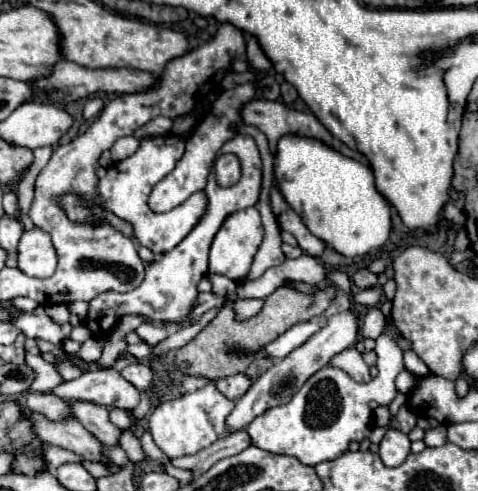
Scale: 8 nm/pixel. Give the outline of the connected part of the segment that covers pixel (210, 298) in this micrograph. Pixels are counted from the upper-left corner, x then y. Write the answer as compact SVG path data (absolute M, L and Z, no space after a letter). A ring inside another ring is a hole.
M199 293L199 295L197 295L195 305L193 305L191 313L189 313L189 319L201 317L205 311L209 311L209 309L213 309L213 307L221 305L223 301L225 301L225 299L221 299L221 297L217 297L217 295L213 295L213 293Z

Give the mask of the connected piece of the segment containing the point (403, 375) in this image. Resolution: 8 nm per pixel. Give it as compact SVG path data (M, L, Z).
M401 371L395 379L395 387L397 387L397 391L407 393L409 389L413 389L413 375L409 371Z

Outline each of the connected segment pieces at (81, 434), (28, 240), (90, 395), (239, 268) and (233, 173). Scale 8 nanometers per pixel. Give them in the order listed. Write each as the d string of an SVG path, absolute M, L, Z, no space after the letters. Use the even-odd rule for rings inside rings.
M31 413L31 421L35 423L37 437L41 437L41 441L45 441L47 445L57 445L79 453L89 461L103 463L103 443L97 437L93 437L93 433L89 433L77 419L53 423L41 417L39 413Z
M39 227L23 231L17 247L19 269L29 277L51 277L57 267L57 253L51 235Z
M99 369L83 373L53 389L67 401L91 401L97 405L113 405L131 411L139 403L139 389L133 387L119 371Z
M247 207L243 211L235 211L231 213L221 229L217 231L213 243L211 243L211 253L209 253L209 271L211 273L219 273L219 275L225 275L233 281L241 281L249 267L251 267L251 261L253 261L253 255L257 251L257 247L261 245L261 239L263 239L263 225L261 225L261 215L255 207Z
M219 155L215 161L215 177L219 185L235 185L241 179L241 163L235 155Z

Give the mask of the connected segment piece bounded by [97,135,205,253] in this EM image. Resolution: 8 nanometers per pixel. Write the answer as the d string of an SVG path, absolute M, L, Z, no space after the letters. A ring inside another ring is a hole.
M167 135L167 137L143 139L139 149L131 157L109 165L105 177L99 179L99 183L97 183L103 205L107 209L111 209L117 217L129 221L135 231L135 241L139 245L149 247L153 253L167 253L169 249L179 245L183 241L185 233L189 233L189 229L193 229L193 225L199 221L201 213L205 213L205 193L203 191L193 193L191 199L187 199L185 203L181 203L179 207L175 207L167 213L153 213L147 205L147 199L149 199L153 187L175 169L177 161L183 157L183 153L185 153L185 141L181 137Z

